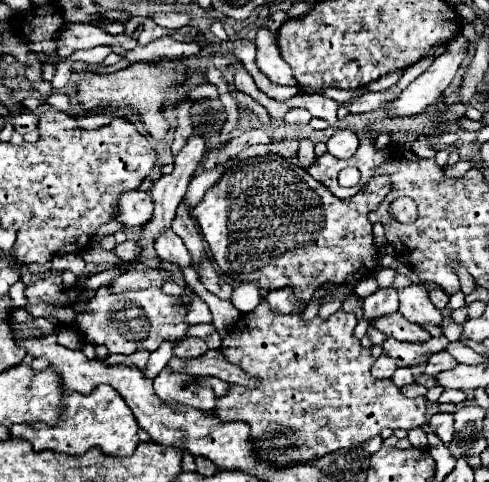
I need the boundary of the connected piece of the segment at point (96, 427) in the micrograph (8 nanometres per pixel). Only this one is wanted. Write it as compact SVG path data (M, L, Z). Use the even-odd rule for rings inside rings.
M101 384L87 396L79 394L79 392L67 392L63 396L63 410L61 410L61 414L57 418L57 424L53 424L53 426L35 426L31 430L35 434L35 438L31 438L31 444L33 444L33 450L55 450L55 452L77 454L77 456L85 454L93 446L101 448L109 456L131 456L135 446L139 444L137 430L139 430L139 426L135 422L133 412L125 404L125 400L109 384Z

